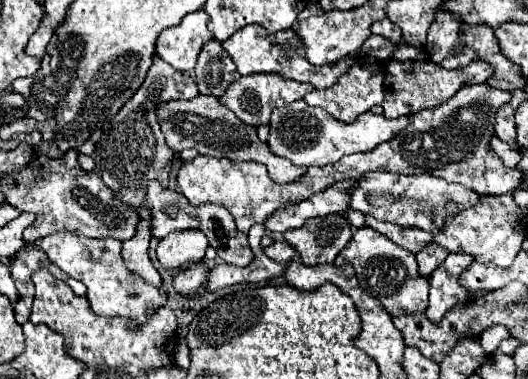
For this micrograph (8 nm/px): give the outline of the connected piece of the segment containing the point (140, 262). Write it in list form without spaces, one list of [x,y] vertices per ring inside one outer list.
[[[154,54],[146,80],[136,90],[136,94],[122,106],[122,110],[112,118],[110,128],[102,132],[100,140],[96,142],[96,150],[92,154],[96,160],[98,176],[112,190],[114,198],[126,202],[140,216],[134,238],[122,244],[122,256],[124,256],[126,266],[132,272],[140,274],[152,286],[162,284],[162,278],[158,270],[152,266],[152,260],[148,256],[148,244],[152,238],[152,212],[150,212],[150,206],[146,204],[146,188],[150,180],[160,182],[160,186],[168,186],[168,174],[170,174],[170,166],[174,160],[174,152],[166,146],[164,134],[158,126],[156,108],[160,102],[192,100],[194,96],[198,96],[196,82],[188,74],[174,70],[158,54]]]

